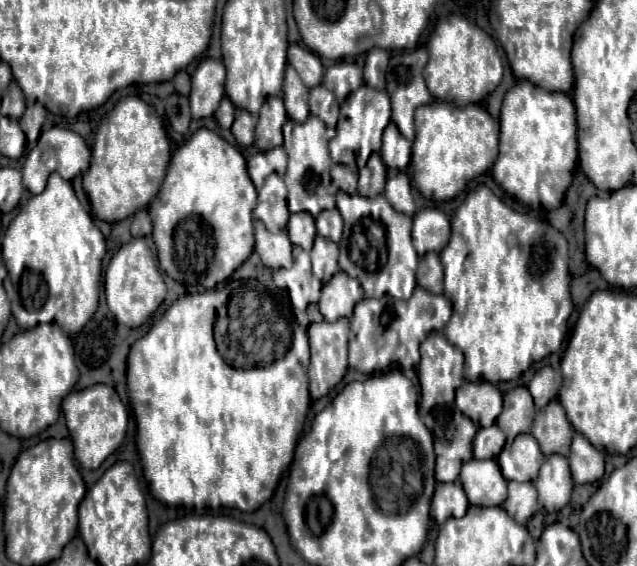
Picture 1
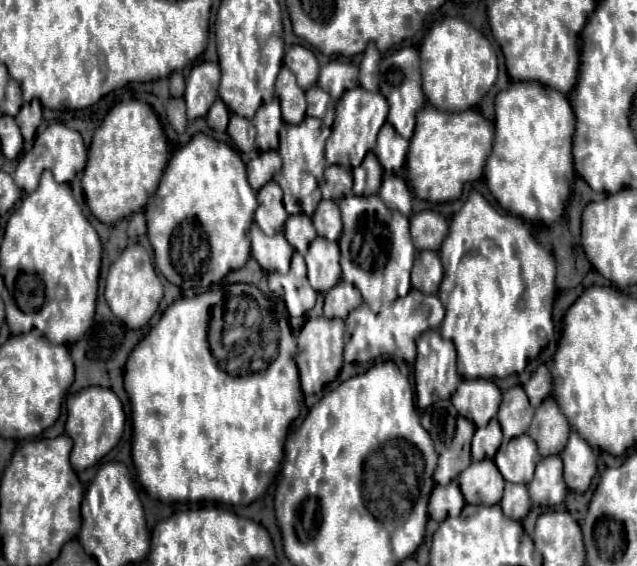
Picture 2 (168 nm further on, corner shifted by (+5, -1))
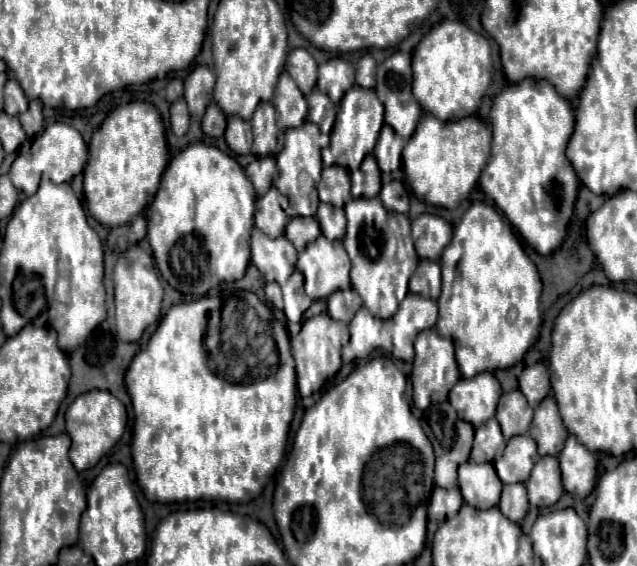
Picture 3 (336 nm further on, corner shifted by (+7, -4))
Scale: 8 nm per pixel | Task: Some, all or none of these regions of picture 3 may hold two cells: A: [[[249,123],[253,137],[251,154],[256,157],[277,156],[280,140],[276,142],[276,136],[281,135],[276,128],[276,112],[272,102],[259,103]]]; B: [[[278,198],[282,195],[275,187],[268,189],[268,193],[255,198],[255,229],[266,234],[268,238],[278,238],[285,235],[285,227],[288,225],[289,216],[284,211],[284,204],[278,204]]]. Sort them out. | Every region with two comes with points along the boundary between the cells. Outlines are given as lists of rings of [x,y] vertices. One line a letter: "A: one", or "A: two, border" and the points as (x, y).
A: one
B: one

